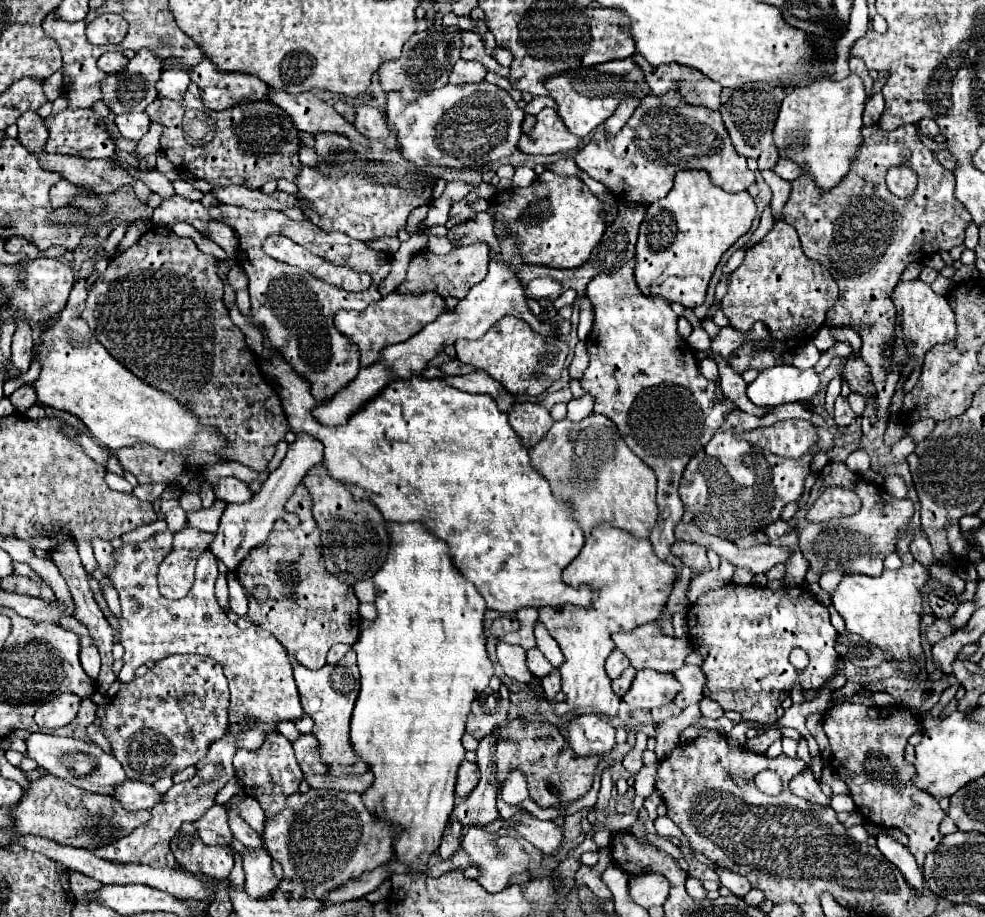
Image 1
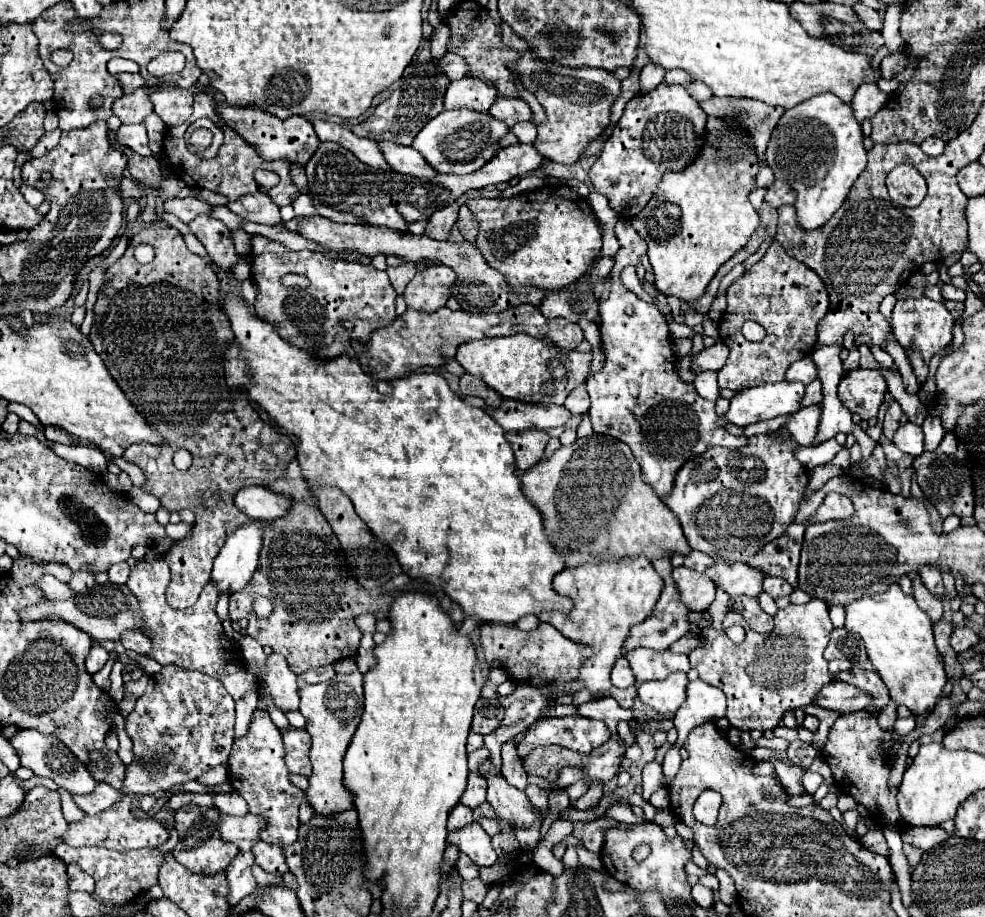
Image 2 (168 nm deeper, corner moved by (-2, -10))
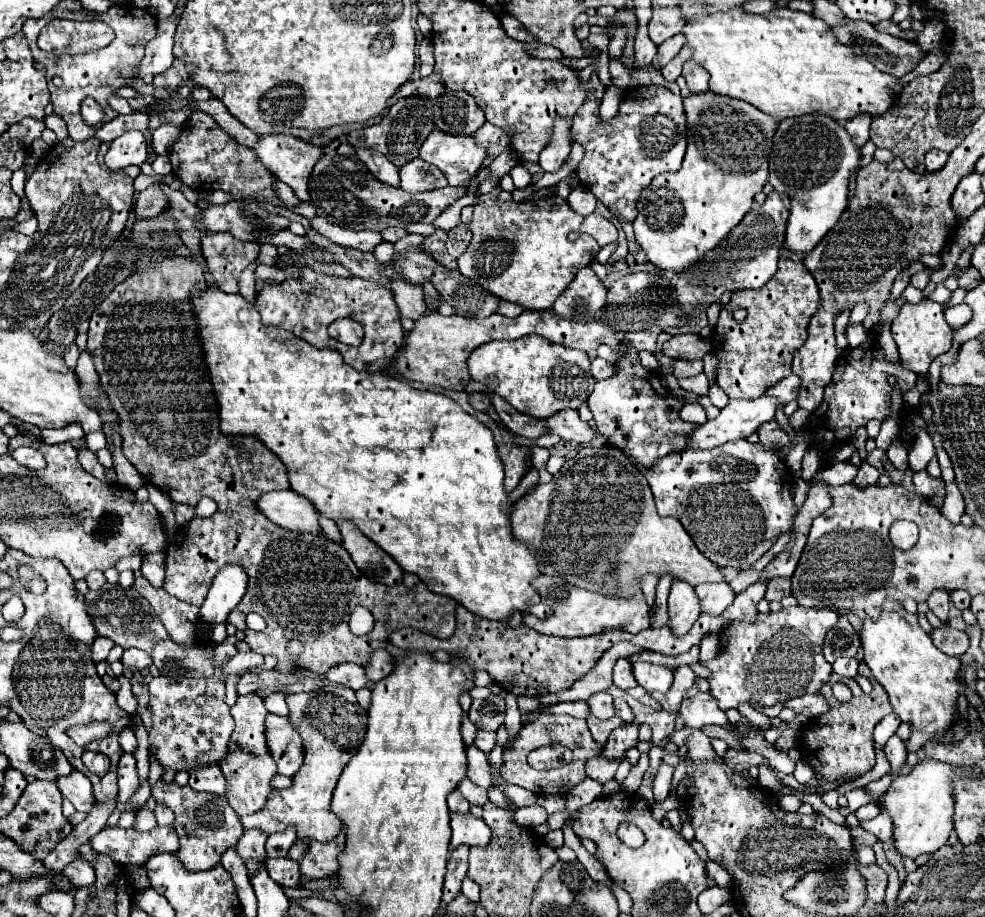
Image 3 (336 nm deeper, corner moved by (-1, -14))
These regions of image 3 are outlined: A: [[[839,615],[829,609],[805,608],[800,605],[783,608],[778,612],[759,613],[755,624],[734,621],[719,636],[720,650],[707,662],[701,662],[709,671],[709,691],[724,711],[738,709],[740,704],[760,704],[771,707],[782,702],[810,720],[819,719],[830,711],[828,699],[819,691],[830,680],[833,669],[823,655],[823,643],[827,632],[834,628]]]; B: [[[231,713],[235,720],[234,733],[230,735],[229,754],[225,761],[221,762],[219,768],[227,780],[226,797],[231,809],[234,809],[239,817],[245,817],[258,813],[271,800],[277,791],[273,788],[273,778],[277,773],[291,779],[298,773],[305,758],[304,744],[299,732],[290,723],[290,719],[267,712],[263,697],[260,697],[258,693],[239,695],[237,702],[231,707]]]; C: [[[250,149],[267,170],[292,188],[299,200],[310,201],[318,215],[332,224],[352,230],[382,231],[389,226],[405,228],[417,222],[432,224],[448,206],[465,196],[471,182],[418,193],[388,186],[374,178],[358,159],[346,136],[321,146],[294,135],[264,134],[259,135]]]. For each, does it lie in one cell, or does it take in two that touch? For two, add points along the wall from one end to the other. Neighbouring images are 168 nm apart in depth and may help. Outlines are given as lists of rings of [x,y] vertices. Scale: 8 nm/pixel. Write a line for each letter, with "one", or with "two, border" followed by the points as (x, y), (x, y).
A: two, border (818, 693), (806, 693), (791, 697), (782, 702)
B: two, border (269, 713), (265, 717), (264, 722), (265, 739), (275, 762), (277, 772)
C: two, border (322, 146), (320, 156), (314, 163), (308, 176), (307, 189), (309, 200)

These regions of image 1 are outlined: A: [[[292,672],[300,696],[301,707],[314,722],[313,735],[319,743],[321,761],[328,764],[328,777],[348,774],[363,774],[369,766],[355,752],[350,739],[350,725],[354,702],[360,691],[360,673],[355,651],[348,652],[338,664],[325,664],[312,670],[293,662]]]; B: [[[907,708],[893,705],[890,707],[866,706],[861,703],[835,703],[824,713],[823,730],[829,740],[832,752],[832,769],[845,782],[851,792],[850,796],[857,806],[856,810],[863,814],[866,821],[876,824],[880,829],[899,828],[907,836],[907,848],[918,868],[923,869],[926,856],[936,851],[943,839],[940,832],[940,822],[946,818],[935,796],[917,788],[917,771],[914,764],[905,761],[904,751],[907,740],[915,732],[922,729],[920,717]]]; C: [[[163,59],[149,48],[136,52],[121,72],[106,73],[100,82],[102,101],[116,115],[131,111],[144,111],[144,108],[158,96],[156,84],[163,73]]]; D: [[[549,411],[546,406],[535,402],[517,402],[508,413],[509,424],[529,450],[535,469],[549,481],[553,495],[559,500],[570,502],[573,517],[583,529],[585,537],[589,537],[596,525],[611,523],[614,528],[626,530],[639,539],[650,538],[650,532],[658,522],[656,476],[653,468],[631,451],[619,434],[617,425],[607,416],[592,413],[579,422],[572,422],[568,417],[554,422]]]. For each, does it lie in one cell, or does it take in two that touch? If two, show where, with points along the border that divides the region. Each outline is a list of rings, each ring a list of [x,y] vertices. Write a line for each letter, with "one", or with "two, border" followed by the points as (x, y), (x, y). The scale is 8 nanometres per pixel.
A: one
B: one
C: one
D: two, border (554, 422), (548, 431), (529, 450)

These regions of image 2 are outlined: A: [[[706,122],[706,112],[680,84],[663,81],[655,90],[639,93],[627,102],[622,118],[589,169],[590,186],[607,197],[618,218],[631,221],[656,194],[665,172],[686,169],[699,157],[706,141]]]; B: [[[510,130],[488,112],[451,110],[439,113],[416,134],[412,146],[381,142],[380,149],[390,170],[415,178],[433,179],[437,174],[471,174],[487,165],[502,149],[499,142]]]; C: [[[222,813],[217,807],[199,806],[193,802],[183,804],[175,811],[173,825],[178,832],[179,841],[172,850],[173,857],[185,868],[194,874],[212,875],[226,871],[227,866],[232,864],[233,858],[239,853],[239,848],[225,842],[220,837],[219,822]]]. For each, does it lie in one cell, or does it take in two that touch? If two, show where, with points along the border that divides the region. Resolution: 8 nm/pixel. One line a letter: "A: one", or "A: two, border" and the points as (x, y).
A: one
B: two, border (412, 146), (424, 159), (438, 173)
C: one

